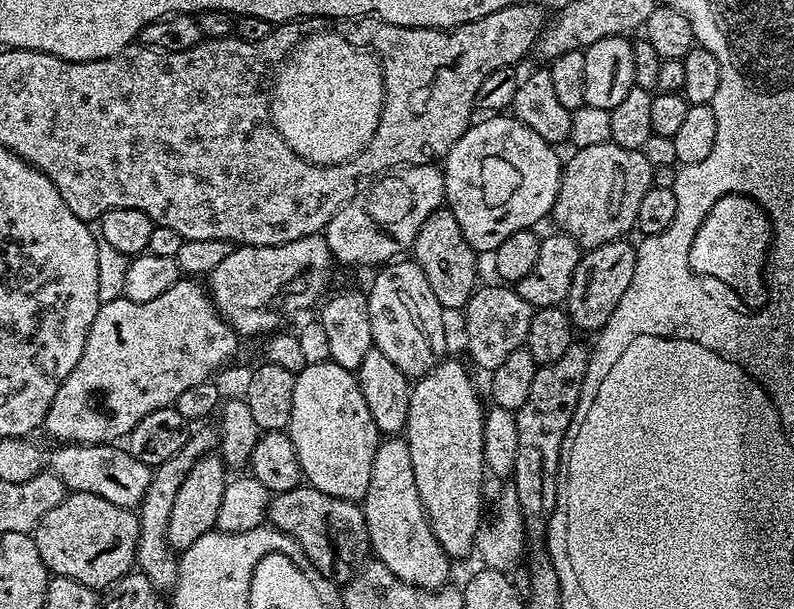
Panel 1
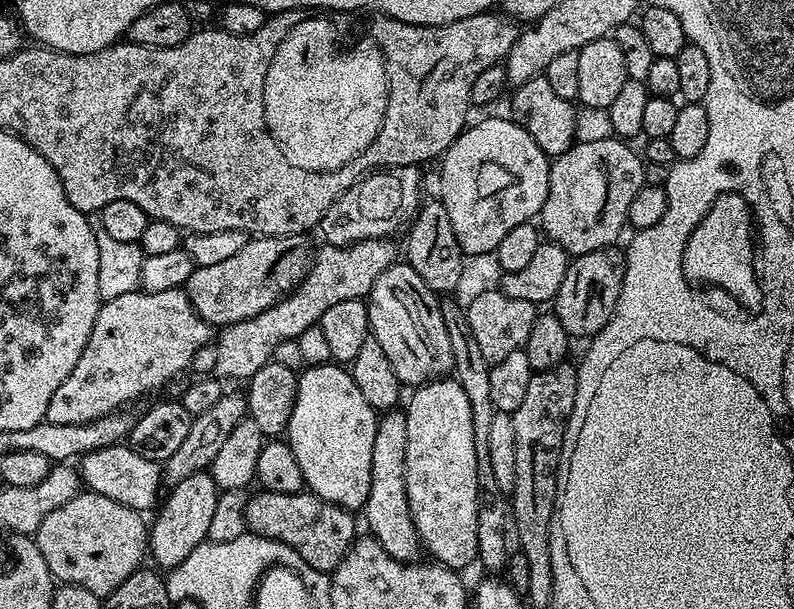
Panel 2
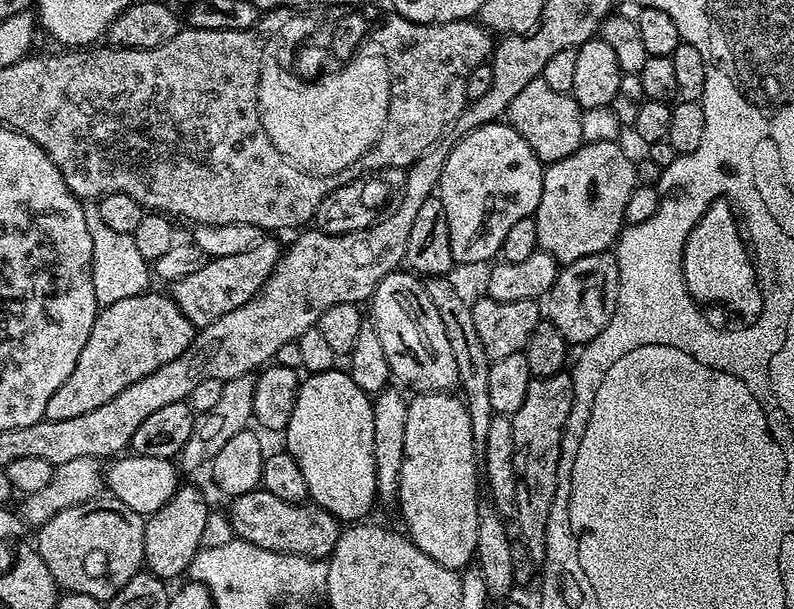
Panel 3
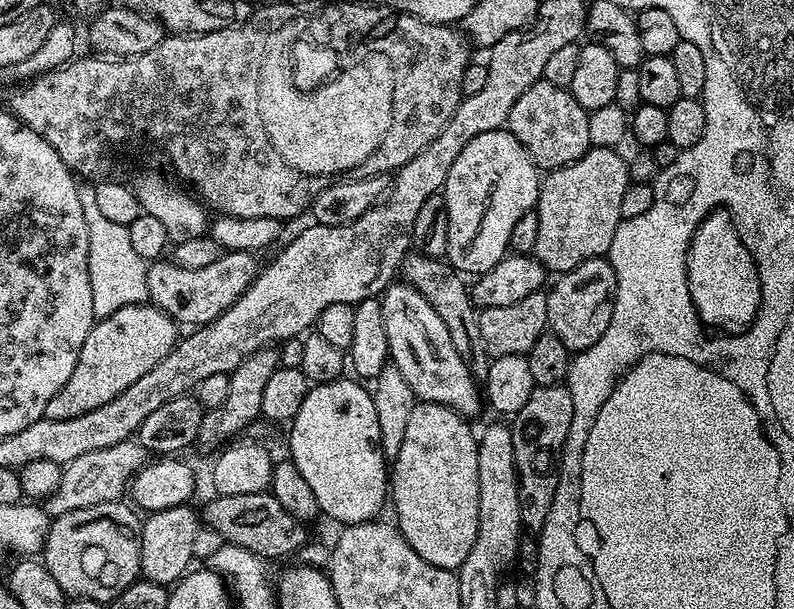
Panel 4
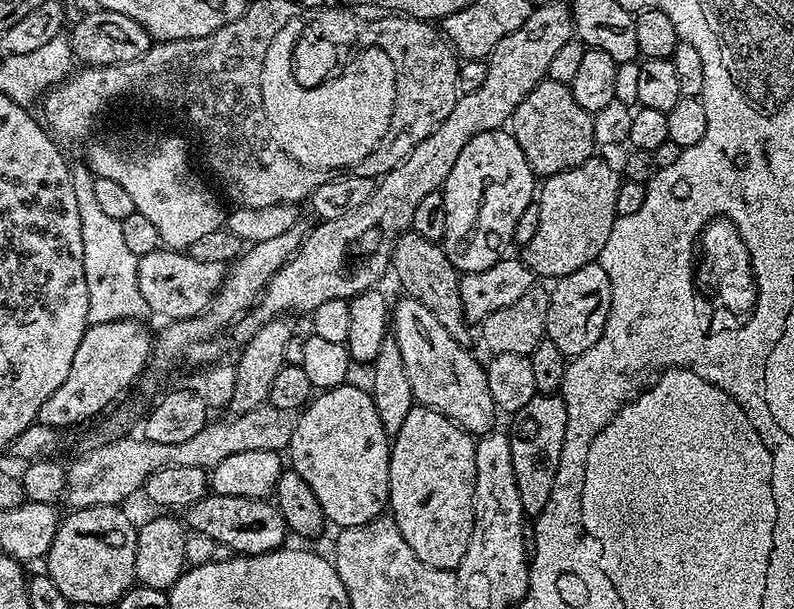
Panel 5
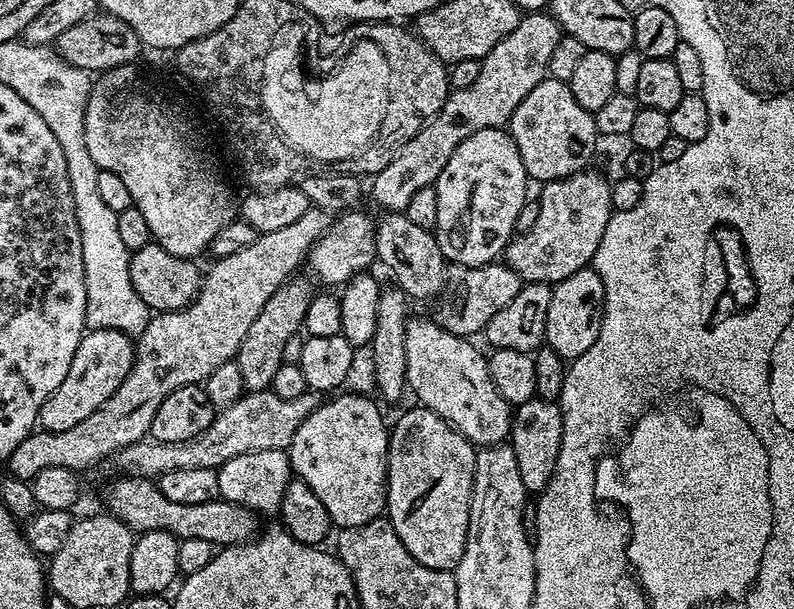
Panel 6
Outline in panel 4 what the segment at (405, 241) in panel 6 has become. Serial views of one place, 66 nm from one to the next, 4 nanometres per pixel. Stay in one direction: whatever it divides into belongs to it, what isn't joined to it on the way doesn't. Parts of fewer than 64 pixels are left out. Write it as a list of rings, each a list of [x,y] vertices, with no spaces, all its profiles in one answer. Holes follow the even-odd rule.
[[[417,252],[409,253],[405,257],[402,263],[403,272],[403,279],[426,298],[434,312],[438,314],[438,318],[441,318],[442,322],[445,323],[451,344],[468,364],[473,376],[482,380],[488,372],[490,362],[487,353],[482,349],[476,322],[476,308],[472,302],[469,287],[467,283],[464,284],[463,280],[465,279],[461,273],[443,259],[423,256]]]

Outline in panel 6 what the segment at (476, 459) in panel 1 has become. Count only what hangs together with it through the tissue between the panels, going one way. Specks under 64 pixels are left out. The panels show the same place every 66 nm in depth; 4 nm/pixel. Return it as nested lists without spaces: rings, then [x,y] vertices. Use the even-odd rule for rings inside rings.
[[[415,407],[402,413],[397,418],[396,425],[391,425],[388,434],[386,519],[394,526],[398,538],[402,538],[402,546],[406,546],[406,550],[410,550],[410,554],[414,554],[414,558],[418,558],[422,566],[446,572],[455,569],[466,546],[477,449],[441,416],[434,414],[429,408]]]

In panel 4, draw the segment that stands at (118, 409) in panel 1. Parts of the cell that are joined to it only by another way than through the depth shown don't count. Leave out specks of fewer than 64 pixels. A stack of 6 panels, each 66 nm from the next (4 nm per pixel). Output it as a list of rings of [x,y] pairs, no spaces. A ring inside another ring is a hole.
[[[151,302],[122,306],[122,310],[114,310],[114,314],[99,317],[90,334],[86,334],[86,342],[82,342],[82,354],[78,354],[74,371],[66,378],[66,386],[46,402],[44,419],[78,418],[78,414],[90,414],[90,410],[106,406],[106,402],[118,398],[126,386],[138,382],[146,370],[154,370],[156,363],[170,354],[178,339],[176,331],[176,321]]]

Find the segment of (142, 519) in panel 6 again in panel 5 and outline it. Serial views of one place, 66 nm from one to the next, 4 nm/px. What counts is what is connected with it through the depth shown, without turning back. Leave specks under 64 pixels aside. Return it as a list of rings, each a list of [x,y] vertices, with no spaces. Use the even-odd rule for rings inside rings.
[[[209,495],[206,500],[208,512],[192,510],[187,513],[186,524],[193,532],[201,532],[214,538],[218,546],[229,548],[229,553],[241,556],[257,556],[273,552],[285,543],[286,529],[282,514],[271,499],[258,496]]]

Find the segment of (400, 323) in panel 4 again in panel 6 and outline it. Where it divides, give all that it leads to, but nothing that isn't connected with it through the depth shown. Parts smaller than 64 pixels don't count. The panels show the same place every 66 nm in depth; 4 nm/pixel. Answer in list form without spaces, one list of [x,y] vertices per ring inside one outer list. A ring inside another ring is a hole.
[[[415,318],[409,319],[405,323],[404,330],[406,332],[406,384],[417,396],[419,403],[425,408],[429,408],[434,414],[438,414],[444,419],[446,423],[456,431],[461,432],[464,437],[473,446],[491,446],[493,444],[503,444],[509,439],[512,430],[512,417],[514,415],[513,409],[506,402],[506,398],[502,398],[502,394],[498,394],[498,388],[494,386],[494,382],[490,378],[490,370],[488,369],[488,356],[485,353],[480,353],[474,345],[471,344],[471,339],[465,338],[463,335],[457,334],[455,332],[448,331],[447,327],[435,324],[432,320],[415,320]]]

